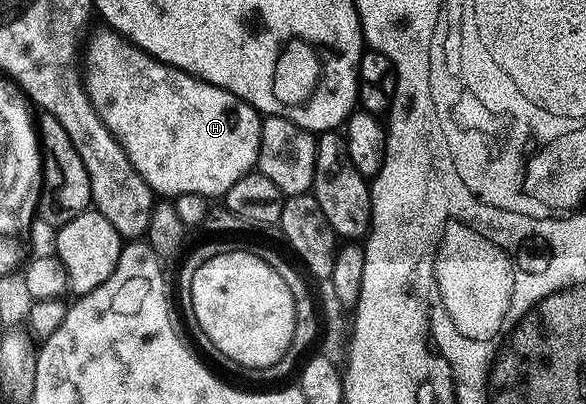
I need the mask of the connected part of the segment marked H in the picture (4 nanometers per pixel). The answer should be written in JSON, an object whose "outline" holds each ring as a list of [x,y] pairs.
{"outline":[[[102,31],[97,33],[92,40],[90,37],[89,40],[87,48],[89,52],[87,54],[86,51],[85,54],[85,87],[91,99],[91,105],[97,110],[101,122],[105,122],[105,126],[113,134],[113,138],[117,138],[117,142],[129,158],[129,162],[133,162],[137,174],[141,174],[145,178],[145,182],[150,186],[152,193],[163,198],[174,198],[181,194],[201,194],[208,198],[226,196],[227,191],[233,186],[233,182],[240,180],[246,172],[252,171],[258,165],[261,126],[263,125],[260,113],[256,112],[253,106],[249,106],[241,98],[237,98],[237,94],[229,94],[229,90],[221,90],[221,86],[213,86],[209,82],[198,80],[187,72],[182,72],[180,68],[174,68],[168,64],[162,64],[159,60],[154,60],[149,53],[142,52],[136,44],[130,44],[124,36],[120,36],[117,32]]]}

